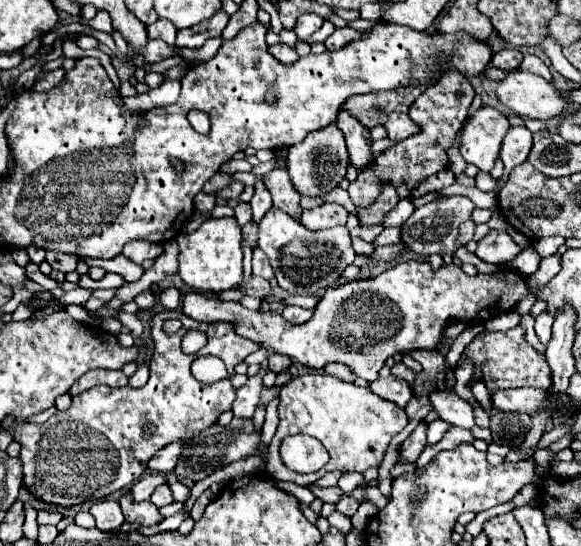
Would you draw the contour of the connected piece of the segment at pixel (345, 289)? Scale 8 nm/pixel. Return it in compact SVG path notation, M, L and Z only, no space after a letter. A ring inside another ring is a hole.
M408 260L376 278L328 288L314 316L300 326L288 324L282 314L248 310L240 302L224 302L200 292L188 292L184 296L182 312L198 322L228 322L236 326L238 336L260 344L268 352L286 354L308 368L324 368L330 362L340 362L366 382L374 382L386 358L420 348L434 348L442 326L452 318L456 322L482 324L516 308L526 294L528 280L512 270L466 276L456 264L444 264L432 270L426 260Z

